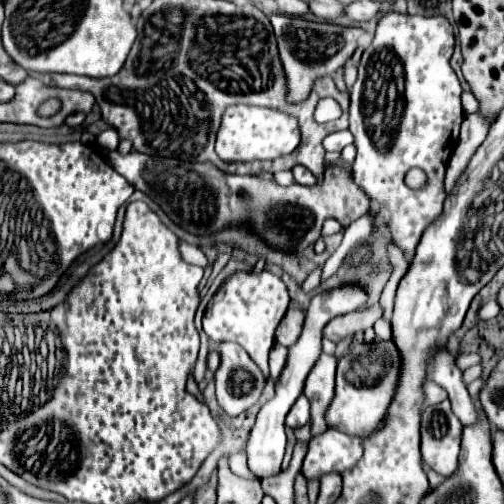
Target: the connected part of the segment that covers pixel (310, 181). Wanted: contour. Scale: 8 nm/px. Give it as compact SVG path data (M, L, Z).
M295 165L291 171L293 171L295 181L297 181L299 185L315 185L315 183L317 183L315 175L313 175L309 169L305 169L303 165Z

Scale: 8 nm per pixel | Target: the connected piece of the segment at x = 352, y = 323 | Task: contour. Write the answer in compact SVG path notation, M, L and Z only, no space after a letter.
M379 303L369 307L369 309L361 309L361 311L355 311L355 313L347 313L347 315L335 317L323 329L323 337L331 339L333 343L339 343L345 337L353 337L355 333L363 333L367 327L373 327L373 323L379 317L381 317Z

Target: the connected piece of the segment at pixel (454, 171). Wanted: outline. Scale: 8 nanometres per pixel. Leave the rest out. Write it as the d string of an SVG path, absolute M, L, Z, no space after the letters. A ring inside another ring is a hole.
M479 113L473 115L465 115L463 125L461 125L461 137L459 143L449 159L449 167L447 167L447 175L445 175L445 189L451 191L457 177L465 171L471 155L475 153L475 149L479 147L479 143L483 143L483 139L487 137L487 131L491 127L491 119L483 117Z

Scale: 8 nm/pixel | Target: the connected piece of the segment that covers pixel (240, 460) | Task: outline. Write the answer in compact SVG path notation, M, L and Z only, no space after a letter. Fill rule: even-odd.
M237 453L237 455L231 455L231 471L243 479L257 479L251 469L247 467L247 457L245 453Z

